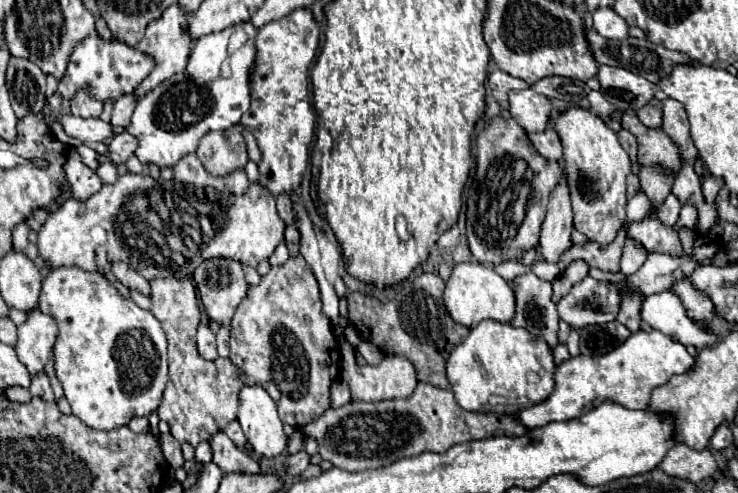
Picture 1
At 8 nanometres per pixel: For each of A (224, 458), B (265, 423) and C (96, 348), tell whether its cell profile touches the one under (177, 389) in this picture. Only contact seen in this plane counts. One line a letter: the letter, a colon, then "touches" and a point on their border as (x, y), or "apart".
A: touches (215, 432)
B: touches (237, 401)
C: touches (166, 356)

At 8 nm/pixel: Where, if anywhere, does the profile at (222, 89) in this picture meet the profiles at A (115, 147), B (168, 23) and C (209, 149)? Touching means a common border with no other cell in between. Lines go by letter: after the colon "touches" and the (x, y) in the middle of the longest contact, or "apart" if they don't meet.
A: touches (136, 138)
B: touches (172, 75)
C: touches (212, 131)

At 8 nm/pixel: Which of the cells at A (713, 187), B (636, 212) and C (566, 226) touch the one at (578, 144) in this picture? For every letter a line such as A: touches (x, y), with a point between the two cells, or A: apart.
A: apart
B: touches (625, 211)
C: touches (570, 201)

